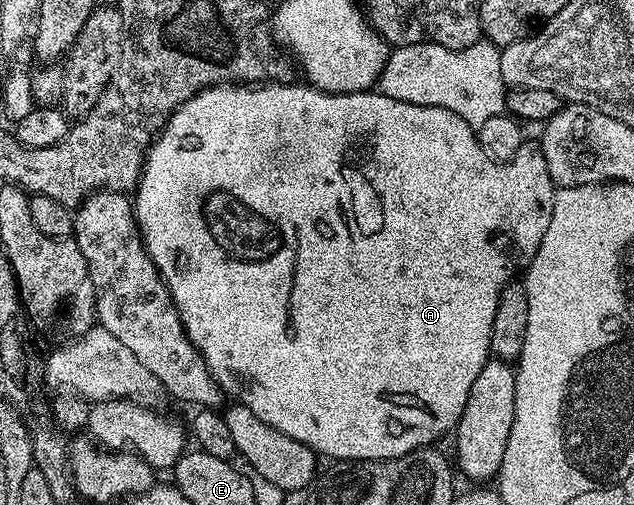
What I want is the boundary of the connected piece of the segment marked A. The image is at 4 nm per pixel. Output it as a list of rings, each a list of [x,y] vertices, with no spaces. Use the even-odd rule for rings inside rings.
[[[299,82],[277,83],[267,85],[221,85],[208,87],[194,97],[190,97],[169,119],[164,120],[158,137],[152,140],[148,154],[144,156],[144,171],[140,174],[140,184],[134,192],[134,210],[136,223],[144,236],[144,247],[148,256],[159,269],[189,341],[200,350],[200,356],[206,361],[210,373],[220,384],[220,390],[225,393],[233,391],[239,402],[254,413],[266,425],[286,433],[286,437],[294,437],[294,441],[302,441],[317,456],[329,455],[332,461],[347,461],[349,459],[397,459],[421,447],[432,447],[435,439],[444,434],[455,432],[460,423],[462,409],[466,409],[466,401],[470,397],[470,388],[478,373],[482,373],[482,365],[486,365],[492,355],[492,330],[494,329],[494,313],[498,309],[500,294],[507,283],[513,282],[521,273],[527,272],[534,261],[534,253],[538,253],[538,245],[542,245],[542,237],[546,237],[546,229],[550,226],[550,217],[554,213],[554,197],[557,186],[550,177],[550,169],[546,169],[546,157],[542,153],[539,142],[526,141],[518,149],[518,153],[509,163],[496,163],[486,153],[480,144],[479,134],[469,123],[462,121],[458,113],[450,113],[450,109],[442,109],[434,105],[410,105],[406,101],[394,101],[394,97],[381,95],[379,90],[369,89],[358,93],[342,93],[335,95],[329,91],[320,91],[311,85],[299,87]]]

